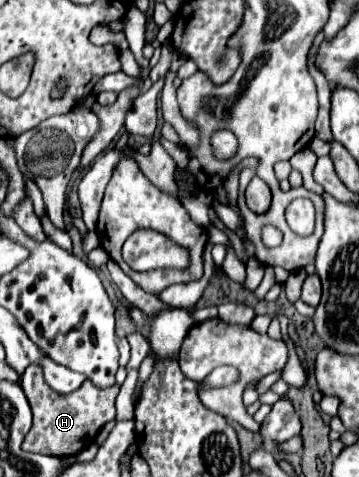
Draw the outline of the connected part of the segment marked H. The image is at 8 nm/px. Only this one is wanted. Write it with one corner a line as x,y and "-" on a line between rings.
31,364
21,376
21,388
33,410
33,426
21,446
25,452
39,452
59,458
75,456
95,442
95,436
105,422
115,418
115,398
119,394
117,384
111,388
95,388
91,380
85,380
77,392
59,394
43,380
43,370
37,364

